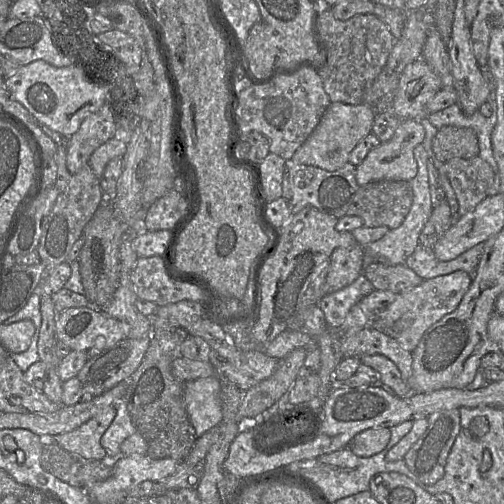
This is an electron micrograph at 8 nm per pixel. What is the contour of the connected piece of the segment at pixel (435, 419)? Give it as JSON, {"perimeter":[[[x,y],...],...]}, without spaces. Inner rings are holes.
{"perimeter":[[[440,410],[430,414],[427,421],[426,431],[404,460],[423,484],[433,485],[444,476],[448,455],[460,432],[460,411]]]}

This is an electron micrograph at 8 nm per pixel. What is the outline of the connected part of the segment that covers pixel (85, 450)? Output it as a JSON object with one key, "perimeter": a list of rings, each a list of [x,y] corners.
{"perimeter":[[[115,406],[108,407],[77,429],[55,436],[55,443],[87,461],[101,461],[106,456],[101,437],[111,425],[116,413]]]}

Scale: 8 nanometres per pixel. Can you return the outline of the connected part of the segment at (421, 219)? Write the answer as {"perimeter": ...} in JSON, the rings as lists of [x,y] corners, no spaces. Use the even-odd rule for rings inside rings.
{"perimeter":[[[422,144],[414,148],[413,154],[417,162],[418,170],[416,176],[410,181],[413,190],[413,201],[410,211],[398,228],[391,229],[379,240],[371,242],[367,246],[362,246],[365,250],[363,271],[364,268],[371,263],[388,264],[390,266],[405,264],[406,259],[412,255],[419,245],[420,234],[433,210],[427,170],[427,163],[430,156]]]}

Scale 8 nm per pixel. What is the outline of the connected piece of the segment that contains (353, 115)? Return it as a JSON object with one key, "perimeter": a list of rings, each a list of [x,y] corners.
{"perimeter":[[[331,102],[319,124],[292,156],[297,164],[309,165],[326,171],[336,171],[349,162],[349,155],[356,145],[372,133],[375,119],[374,109],[365,103],[351,105],[342,102]]]}

